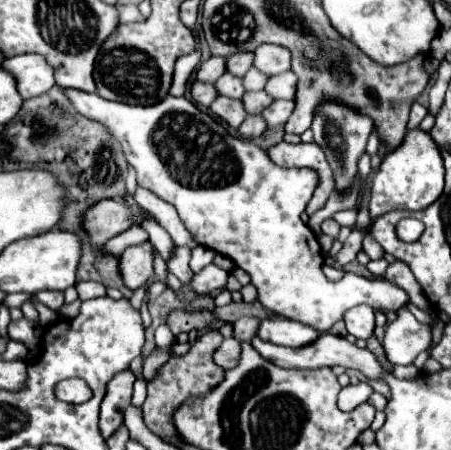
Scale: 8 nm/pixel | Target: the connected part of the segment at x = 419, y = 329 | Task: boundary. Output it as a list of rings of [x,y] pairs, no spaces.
[[[406,308],[386,326],[384,352],[392,364],[412,364],[414,358],[432,346],[432,328],[418,322]]]

